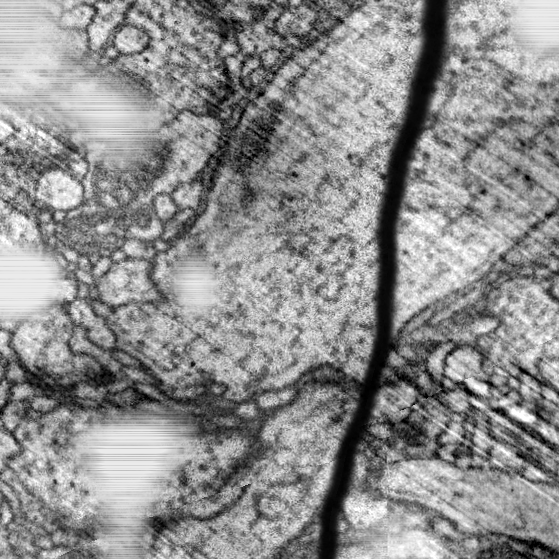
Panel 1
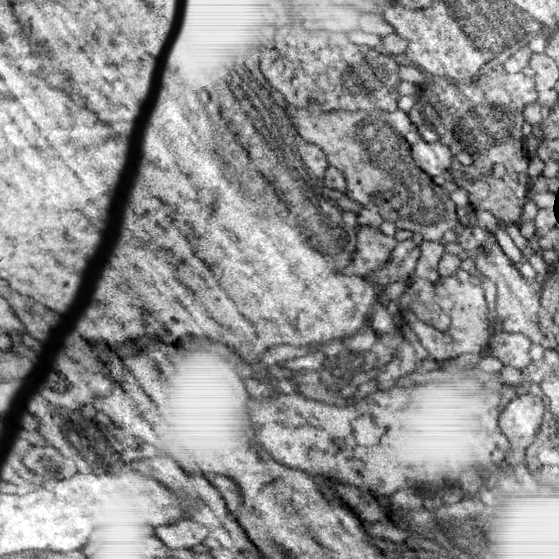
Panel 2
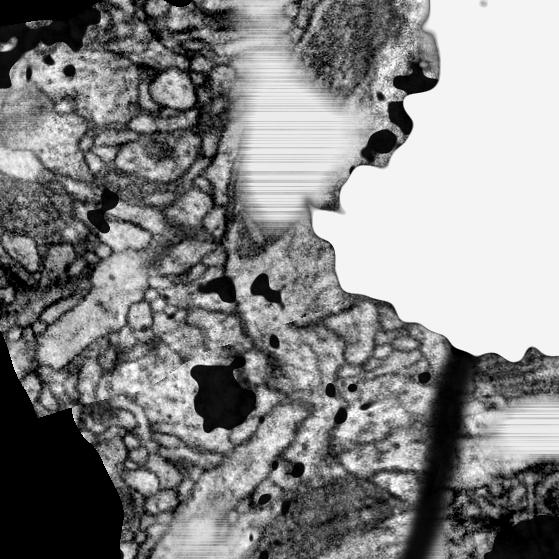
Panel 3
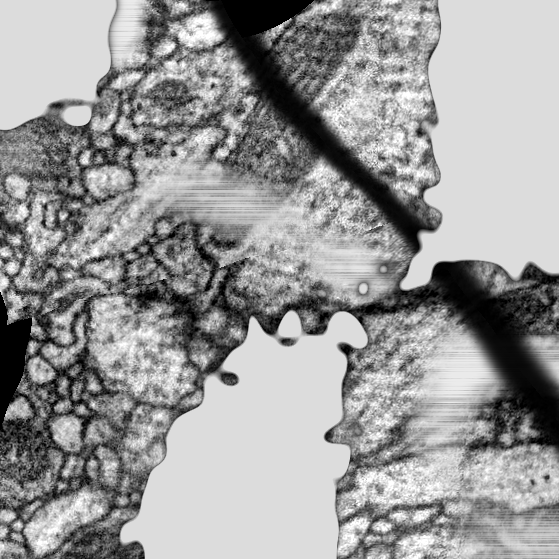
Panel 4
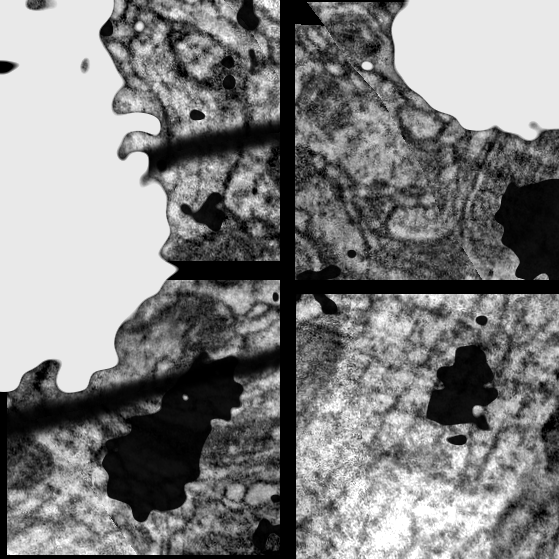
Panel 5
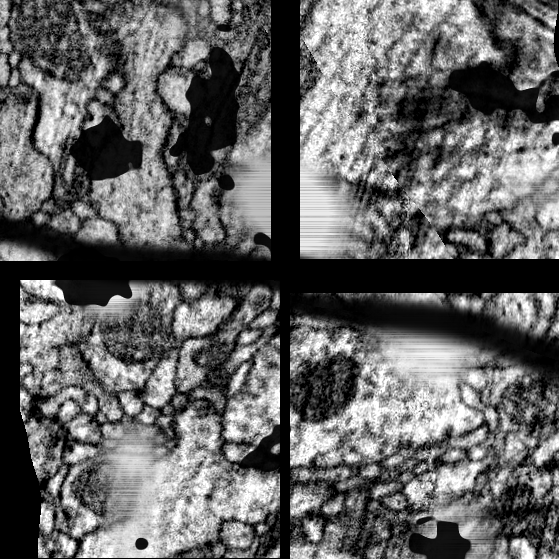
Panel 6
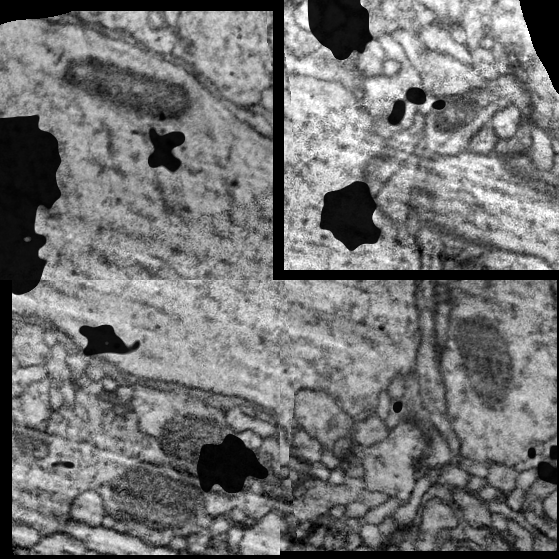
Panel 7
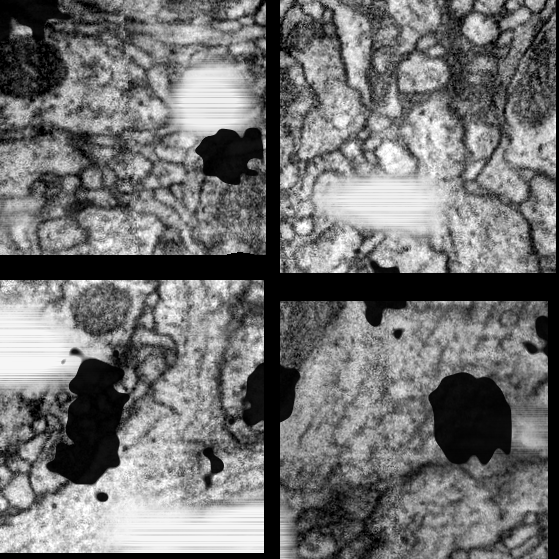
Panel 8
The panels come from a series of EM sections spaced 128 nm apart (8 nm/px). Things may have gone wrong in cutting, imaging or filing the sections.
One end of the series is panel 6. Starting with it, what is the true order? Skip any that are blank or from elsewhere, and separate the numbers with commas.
6, 8, 5, 3, 4, 2, 1, 7

